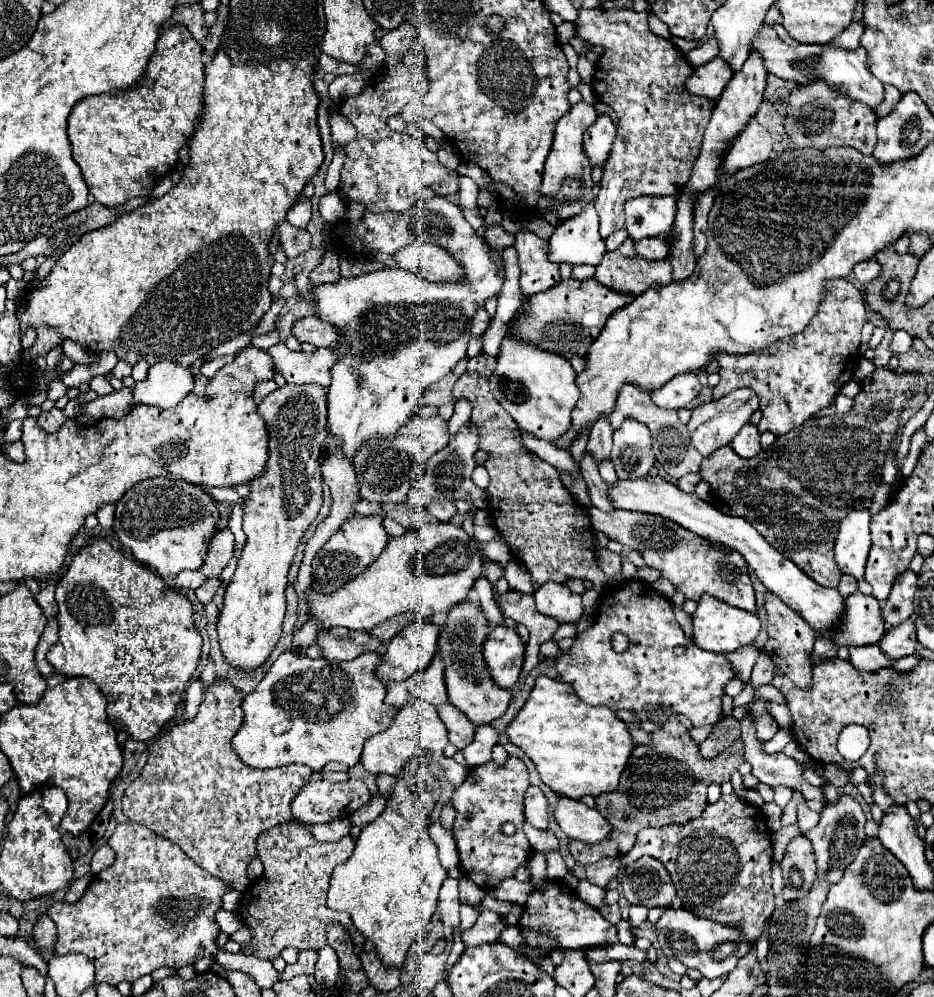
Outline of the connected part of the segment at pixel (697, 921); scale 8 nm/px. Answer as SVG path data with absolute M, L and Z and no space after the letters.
M668 907L664 915L656 923L658 943L666 957L680 959L686 967L698 969L704 977L726 977L736 967L736 961L750 951L750 943L736 931L734 927L724 927L718 921L710 921L706 917L694 915L688 909L672 909Z

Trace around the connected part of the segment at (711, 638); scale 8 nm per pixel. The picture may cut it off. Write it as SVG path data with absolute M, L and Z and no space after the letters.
M702 595L698 601L698 609L692 615L694 621L694 645L698 645L704 651L714 653L730 653L738 647L744 647L752 643L760 631L760 619L748 611L742 611L738 607L732 607L728 603L722 603L720 599L712 595Z

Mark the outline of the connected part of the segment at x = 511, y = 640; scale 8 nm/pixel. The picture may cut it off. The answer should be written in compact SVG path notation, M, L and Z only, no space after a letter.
M506 625L490 627L486 641L482 643L482 657L492 683L504 689L514 689L524 661L524 647L526 645L516 629Z

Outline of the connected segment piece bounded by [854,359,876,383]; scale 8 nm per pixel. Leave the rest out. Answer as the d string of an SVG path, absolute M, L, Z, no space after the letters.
M860 359L858 369L856 369L856 373L854 373L854 381L860 383L860 379L866 379L874 369L876 369L876 367L874 367L872 361L868 361L868 359Z

